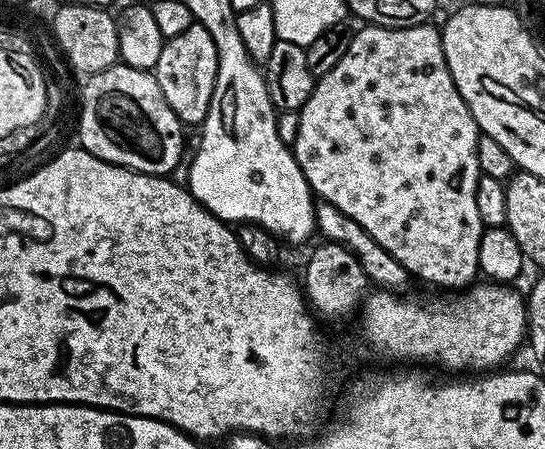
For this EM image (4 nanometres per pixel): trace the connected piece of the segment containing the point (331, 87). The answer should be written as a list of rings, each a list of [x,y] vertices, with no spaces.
[[[427,22],[417,24],[411,28],[385,28],[384,26],[362,26],[354,32],[352,42],[348,45],[348,51],[344,53],[344,58],[340,58],[340,62],[336,62],[336,66],[332,66],[332,70],[328,70],[328,74],[317,77],[312,94],[308,98],[308,102],[304,102],[304,106],[298,112],[299,129],[296,131],[296,138],[292,145],[292,151],[296,162],[300,166],[300,170],[304,170],[304,178],[310,184],[310,191],[314,193],[318,200],[327,200],[332,206],[336,206],[336,210],[340,210],[344,214],[348,214],[348,218],[352,218],[352,222],[360,222],[362,229],[368,233],[376,242],[380,242],[380,246],[384,246],[384,250],[388,250],[388,254],[392,254],[392,258],[396,258],[396,262],[400,262],[410,271],[411,277],[427,280],[430,284],[439,284],[442,288],[454,288],[450,290],[462,290],[467,286],[473,285],[479,279],[478,259],[480,258],[480,238],[483,234],[482,223],[480,222],[480,214],[476,211],[476,186],[478,185],[479,171],[476,162],[476,150],[478,149],[478,137],[480,129],[478,124],[472,118],[472,110],[468,110],[468,106],[464,102],[464,98],[460,94],[460,90],[456,90],[456,82],[452,78],[452,74],[448,70],[448,62],[444,58],[444,46],[442,45],[442,33],[437,27],[433,28],[433,23]]]

